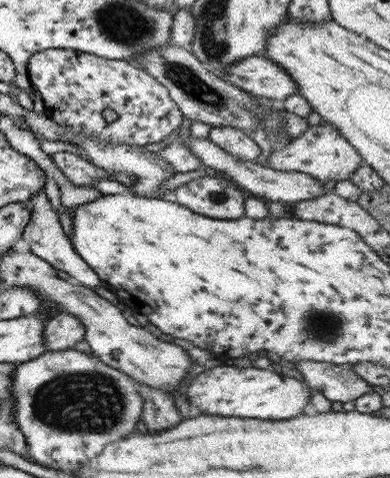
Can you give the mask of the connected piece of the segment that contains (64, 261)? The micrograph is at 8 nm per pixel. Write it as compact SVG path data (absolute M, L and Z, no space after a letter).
M41 189L29 202L32 203L33 212L30 213L28 223L22 232L23 241L29 245L29 251L51 265L59 274L83 287L97 289L102 287L102 282L92 273L92 270L76 254L69 239L64 235L58 217L51 209L44 189Z

